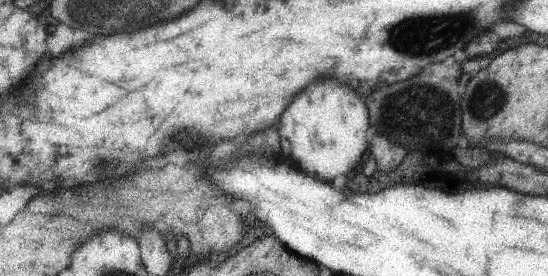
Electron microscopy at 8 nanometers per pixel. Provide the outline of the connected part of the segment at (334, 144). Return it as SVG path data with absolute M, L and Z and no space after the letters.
M335 80L309 84L305 92L297 94L297 100L289 104L289 112L285 112L281 124L277 124L281 140L287 140L281 142L280 157L325 182L333 182L335 176L343 179L343 174L353 170L367 150L367 111L367 104L363 104L359 94Z

